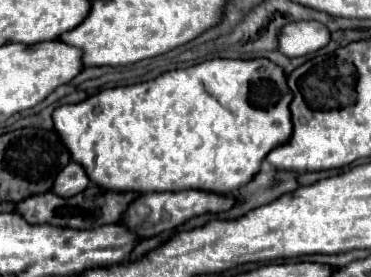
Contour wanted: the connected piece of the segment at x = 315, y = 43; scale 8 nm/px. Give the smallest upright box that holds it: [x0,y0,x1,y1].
[279,21,331,57]

